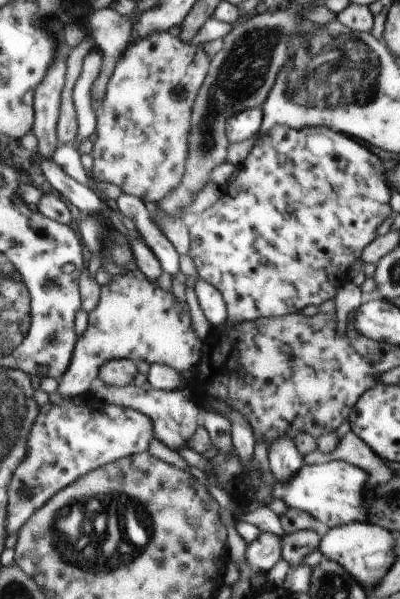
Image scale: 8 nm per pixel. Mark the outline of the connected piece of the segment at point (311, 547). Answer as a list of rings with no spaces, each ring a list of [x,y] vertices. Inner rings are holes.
[[[299,530],[282,536],[282,557],[291,569],[301,567],[303,561],[320,549],[322,535],[317,530]]]

